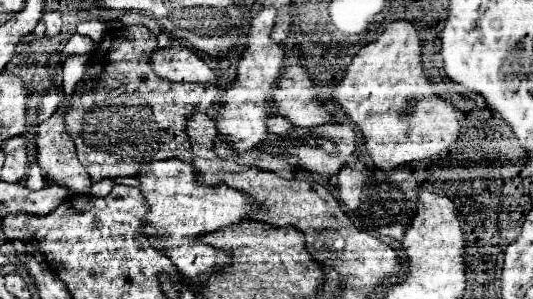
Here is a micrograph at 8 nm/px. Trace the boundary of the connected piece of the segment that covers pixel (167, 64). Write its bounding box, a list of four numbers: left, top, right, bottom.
[150,43,216,83]

